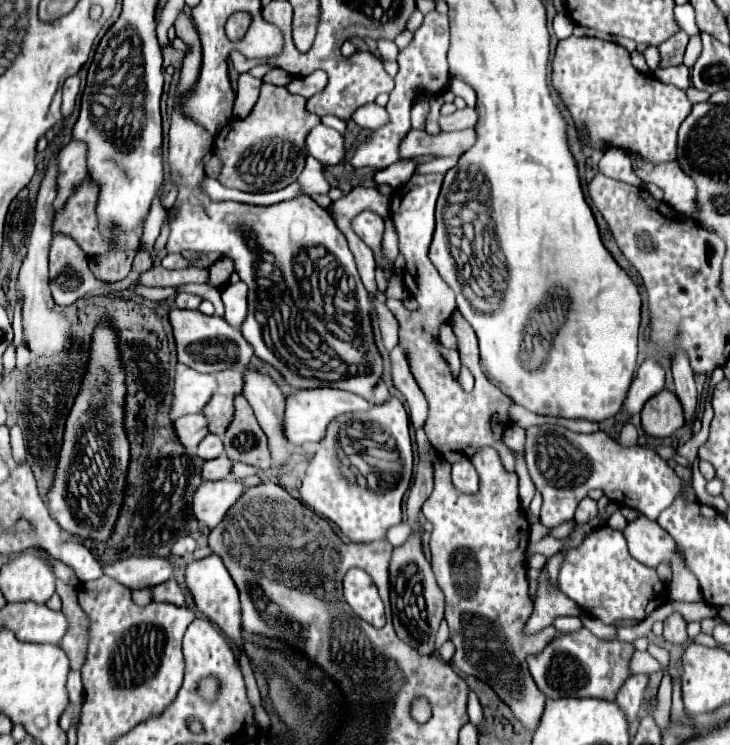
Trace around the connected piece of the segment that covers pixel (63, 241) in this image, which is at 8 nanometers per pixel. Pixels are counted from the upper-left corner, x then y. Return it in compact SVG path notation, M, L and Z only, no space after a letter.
M53 237L49 253L51 295L57 305L71 305L85 293L107 287L99 281L91 269L81 247L69 237Z

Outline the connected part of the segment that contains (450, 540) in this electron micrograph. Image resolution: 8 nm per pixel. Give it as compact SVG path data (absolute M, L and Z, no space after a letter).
M479 449L470 459L475 467L479 479L479 493L475 495L463 495L459 493L449 475L449 465L443 459L435 459L433 463L433 479L435 487L429 499L423 503L423 515L435 523L435 529L431 533L431 567L435 571L435 579L439 587L445 593L445 619L449 623L451 641L455 645L453 665L463 671L465 675L473 675L481 681L485 681L499 699L511 709L517 721L525 729L537 729L543 707L545 707L545 695L537 689L529 669L525 667L525 655L537 655L547 647L555 637L561 633L549 625L541 629L535 635L525 633L525 623L529 621L533 613L533 601L529 597L529 583L527 583L527 565L525 565L525 551L529 545L529 521L525 521L525 515L519 505L519 493L517 493L517 475L505 471L501 465L501 459L497 457L495 449Z

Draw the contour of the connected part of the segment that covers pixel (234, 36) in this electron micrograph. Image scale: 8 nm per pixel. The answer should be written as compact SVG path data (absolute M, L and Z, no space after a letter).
M239 11L239 13L233 13L227 21L227 37L231 41L239 41L245 37L247 29L249 29L249 23L251 23L251 13L245 13L245 11Z

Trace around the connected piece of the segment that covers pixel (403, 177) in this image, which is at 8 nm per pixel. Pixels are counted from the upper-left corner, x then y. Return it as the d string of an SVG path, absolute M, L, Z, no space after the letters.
M399 159L397 163L389 165L387 169L381 169L375 173L375 181L377 183L387 183L393 189L405 185L405 181L409 181L409 177L415 173L417 161L415 159Z

